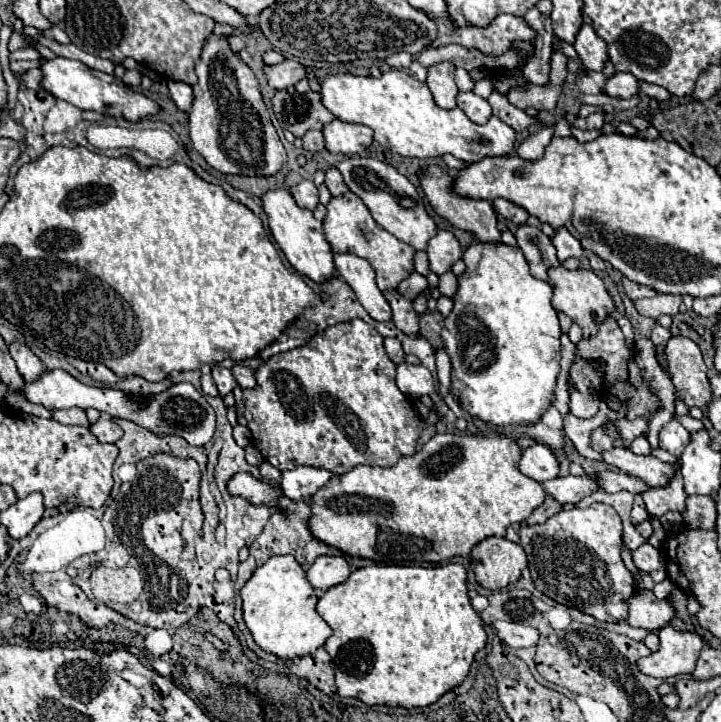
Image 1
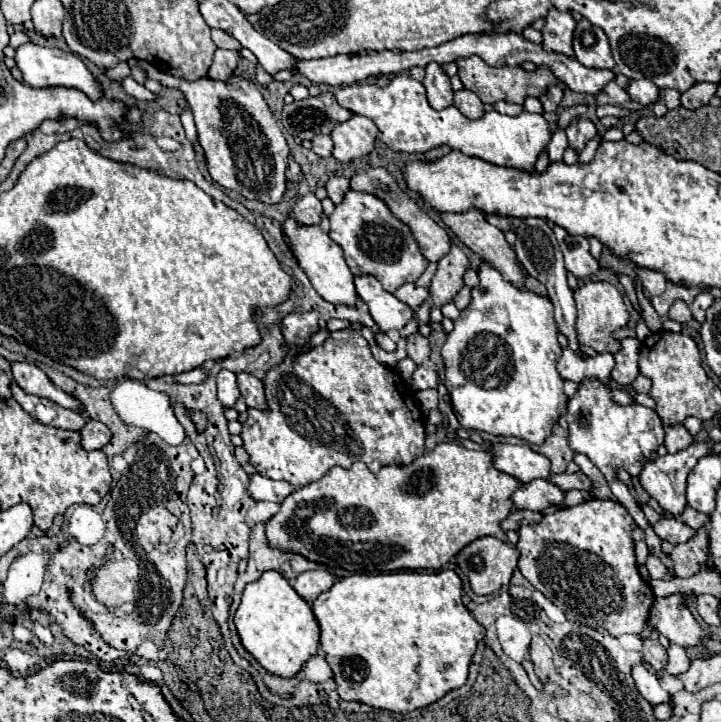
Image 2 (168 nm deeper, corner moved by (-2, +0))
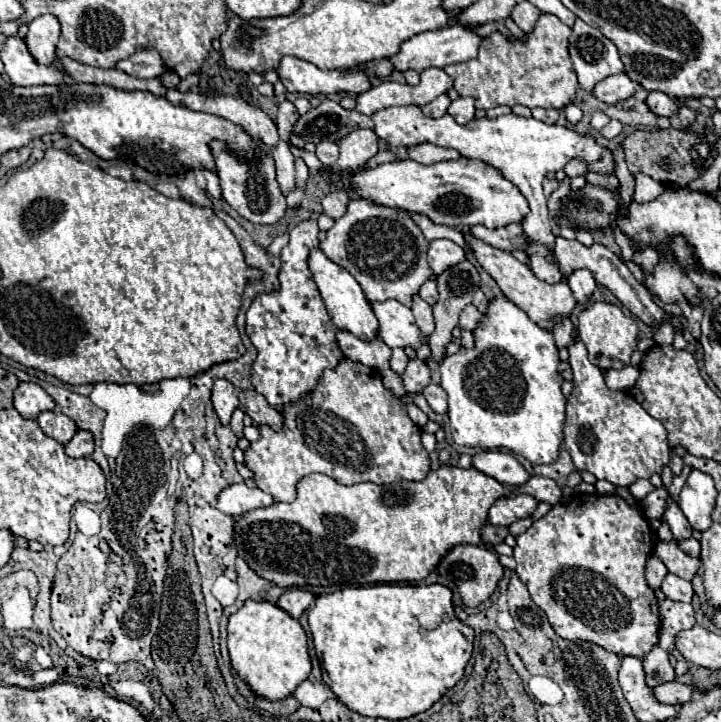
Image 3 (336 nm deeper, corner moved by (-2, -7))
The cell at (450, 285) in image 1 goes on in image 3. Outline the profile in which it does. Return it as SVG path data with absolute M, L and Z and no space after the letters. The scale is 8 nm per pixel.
M468 304L468 306L462 310L462 314L460 314L460 328L472 330L472 328L476 328L478 320L480 320L480 312L476 310L474 304Z

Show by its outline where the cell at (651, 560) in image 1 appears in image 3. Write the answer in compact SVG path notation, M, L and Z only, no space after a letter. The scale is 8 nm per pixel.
M666 574L664 580L662 580L662 592L666 594L666 598L670 600L684 600L684 602L690 602L694 592L692 592L692 584L674 576L674 574Z

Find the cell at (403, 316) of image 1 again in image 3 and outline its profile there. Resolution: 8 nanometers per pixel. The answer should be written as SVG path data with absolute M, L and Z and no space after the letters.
M418 356L410 358L402 380L404 380L404 386L408 392L422 392L424 386L430 384L430 368L428 368L426 360L420 360Z

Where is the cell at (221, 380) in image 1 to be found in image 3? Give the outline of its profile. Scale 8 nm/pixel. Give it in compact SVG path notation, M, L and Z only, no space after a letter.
M216 380L214 388L212 388L212 404L214 404L214 410L220 416L222 424L228 424L232 412L238 408L236 388L228 380Z

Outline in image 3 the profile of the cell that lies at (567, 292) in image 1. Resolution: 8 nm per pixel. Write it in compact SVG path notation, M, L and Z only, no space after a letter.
M594 302L584 308L578 316L578 332L586 344L588 358L598 368L624 368L630 364L630 356L636 350L638 342L638 326L636 322L622 312L622 308L608 302Z

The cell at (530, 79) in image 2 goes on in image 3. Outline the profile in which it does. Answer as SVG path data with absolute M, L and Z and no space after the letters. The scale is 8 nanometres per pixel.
M542 14L536 22L532 34L526 36L526 44L520 40L508 42L500 32L490 34L474 60L450 64L444 70L454 78L454 88L460 96L472 96L476 108L488 110L500 104L516 106L524 104L528 108L564 108L574 100L578 80L568 54L568 38L572 28L566 26L554 14Z

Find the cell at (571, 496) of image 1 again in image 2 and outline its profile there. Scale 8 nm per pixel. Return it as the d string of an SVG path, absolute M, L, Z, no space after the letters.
M534 479L526 485L520 485L512 493L512 505L516 511L522 511L522 509L542 511L550 505L560 503L562 499L564 499L564 491L544 479Z

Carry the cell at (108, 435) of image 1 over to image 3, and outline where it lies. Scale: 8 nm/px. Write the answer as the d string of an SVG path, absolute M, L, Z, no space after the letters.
M78 430L76 436L66 444L66 452L72 458L86 458L94 452L94 436L88 430Z

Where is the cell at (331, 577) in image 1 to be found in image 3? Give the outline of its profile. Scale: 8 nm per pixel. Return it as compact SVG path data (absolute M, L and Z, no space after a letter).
M292 588L288 592L284 592L280 598L278 598L278 604L280 608L284 608L290 616L294 618L300 618L308 606L316 600L316 596L304 588Z

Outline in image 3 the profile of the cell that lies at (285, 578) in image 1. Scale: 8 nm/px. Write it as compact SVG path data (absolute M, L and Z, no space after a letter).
M246 600L244 606L230 616L228 622L228 652L236 672L250 688L268 698L282 700L290 696L312 670L308 654L308 636L300 622L268 600Z

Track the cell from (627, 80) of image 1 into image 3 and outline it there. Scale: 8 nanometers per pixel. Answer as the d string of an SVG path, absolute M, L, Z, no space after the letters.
M648 92L646 104L648 104L648 108L650 108L656 116L668 116L668 118L670 118L670 116L674 116L676 110L678 110L674 98L666 96L664 92Z

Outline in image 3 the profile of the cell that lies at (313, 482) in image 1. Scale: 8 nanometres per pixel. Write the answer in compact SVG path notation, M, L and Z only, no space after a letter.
M232 484L232 486L224 488L222 494L218 496L216 508L222 510L224 514L230 514L236 518L250 510L266 508L272 504L274 504L274 498L266 492L262 492L260 488L248 488L246 484Z

